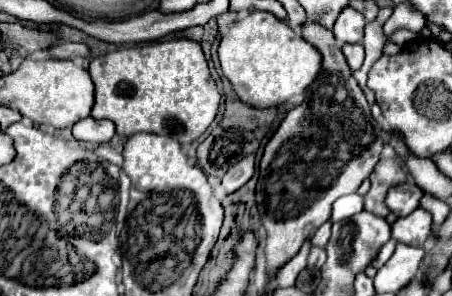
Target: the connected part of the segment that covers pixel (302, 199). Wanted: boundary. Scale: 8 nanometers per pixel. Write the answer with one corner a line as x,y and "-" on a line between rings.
306,22
302,36
320,52
322,68
308,86
306,100
286,114
268,140
256,184
256,202
268,234
264,252
270,278
330,218
334,200
356,192
362,180
370,176
384,146
382,128
372,118
366,96
356,84
332,32

